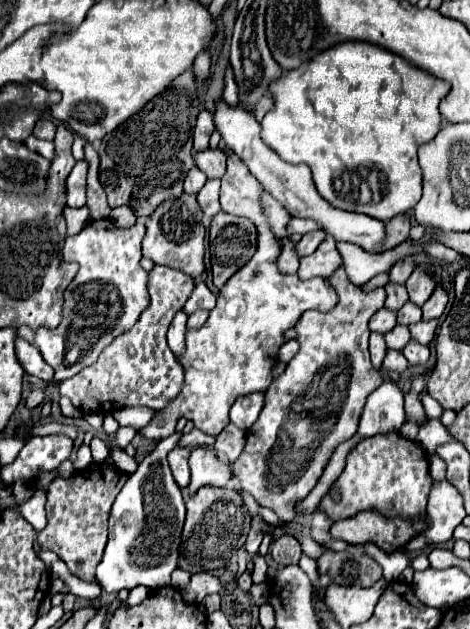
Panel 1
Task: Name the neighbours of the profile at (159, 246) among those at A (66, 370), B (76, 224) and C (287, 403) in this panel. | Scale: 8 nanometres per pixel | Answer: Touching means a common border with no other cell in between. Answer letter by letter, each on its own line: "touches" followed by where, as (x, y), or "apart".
A: touches (143, 238)
B: apart
C: apart

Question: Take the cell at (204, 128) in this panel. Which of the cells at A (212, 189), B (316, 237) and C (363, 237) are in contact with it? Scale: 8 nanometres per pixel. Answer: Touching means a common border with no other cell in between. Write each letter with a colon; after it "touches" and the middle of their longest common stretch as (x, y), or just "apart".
A: apart
B: apart
C: touches (214, 122)

